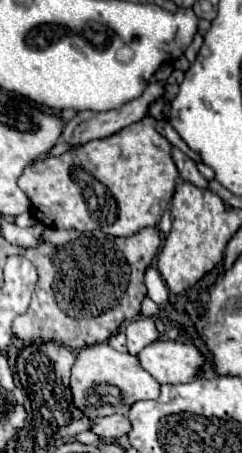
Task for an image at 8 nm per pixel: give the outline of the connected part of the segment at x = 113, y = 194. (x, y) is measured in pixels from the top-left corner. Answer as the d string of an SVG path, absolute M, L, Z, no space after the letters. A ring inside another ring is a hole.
M145 117L107 139L89 141L79 149L63 153L61 157L45 157L43 161L29 165L19 177L19 187L33 203L33 217L47 227L75 231L99 229L113 237L129 237L143 227L155 227L161 221L161 215L175 193L177 177L179 173L171 159L171 143L155 131L155 119Z

